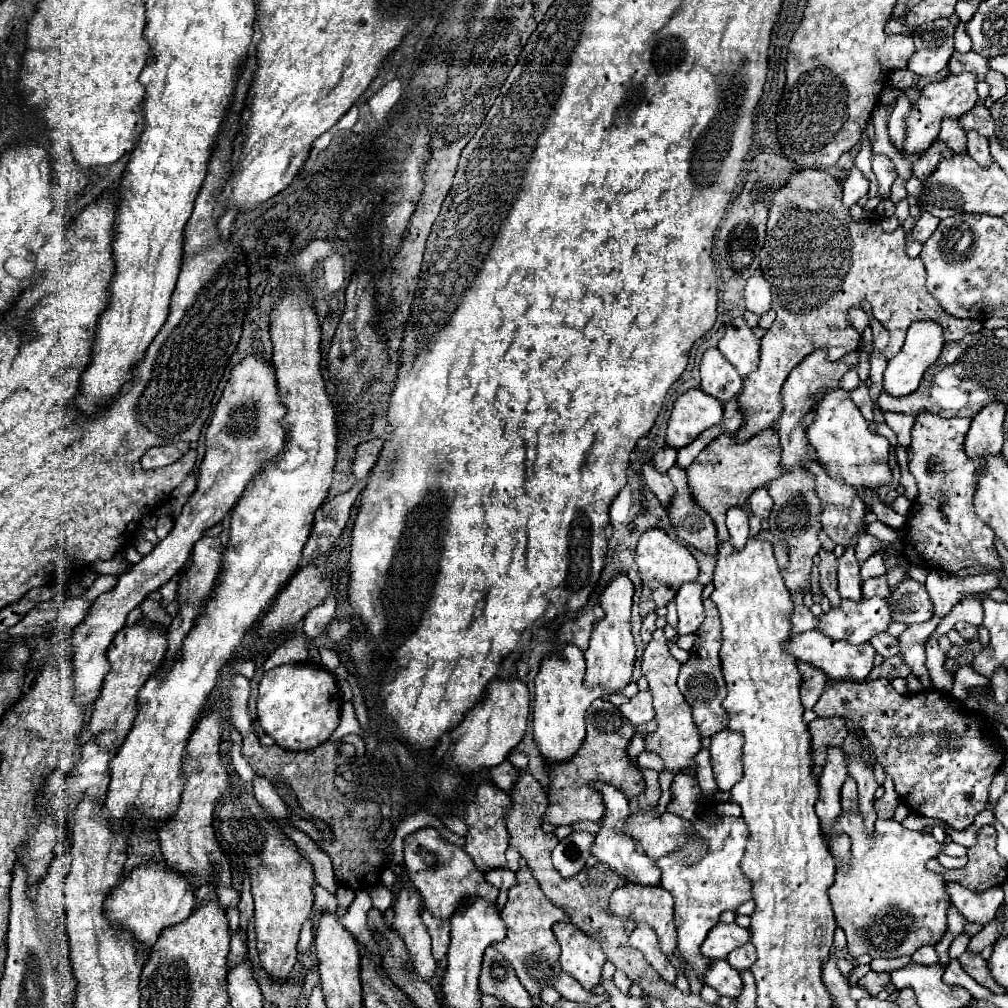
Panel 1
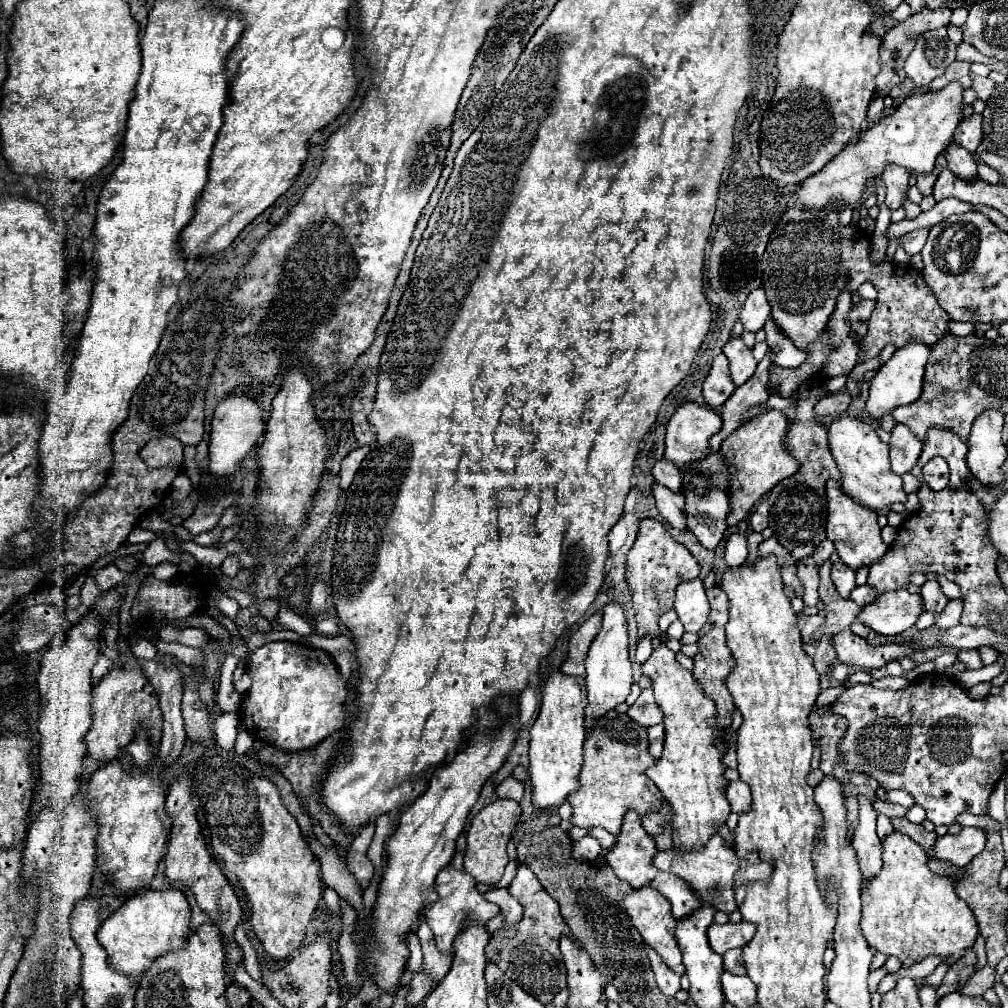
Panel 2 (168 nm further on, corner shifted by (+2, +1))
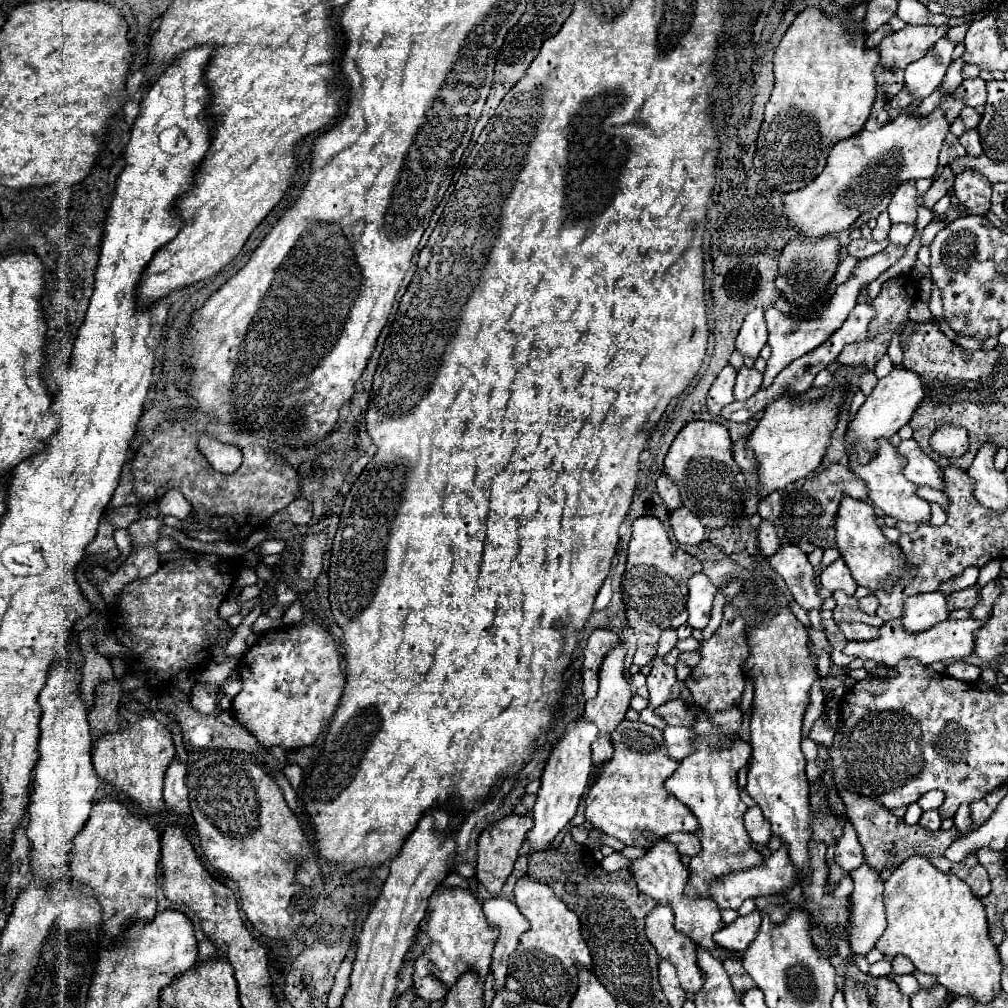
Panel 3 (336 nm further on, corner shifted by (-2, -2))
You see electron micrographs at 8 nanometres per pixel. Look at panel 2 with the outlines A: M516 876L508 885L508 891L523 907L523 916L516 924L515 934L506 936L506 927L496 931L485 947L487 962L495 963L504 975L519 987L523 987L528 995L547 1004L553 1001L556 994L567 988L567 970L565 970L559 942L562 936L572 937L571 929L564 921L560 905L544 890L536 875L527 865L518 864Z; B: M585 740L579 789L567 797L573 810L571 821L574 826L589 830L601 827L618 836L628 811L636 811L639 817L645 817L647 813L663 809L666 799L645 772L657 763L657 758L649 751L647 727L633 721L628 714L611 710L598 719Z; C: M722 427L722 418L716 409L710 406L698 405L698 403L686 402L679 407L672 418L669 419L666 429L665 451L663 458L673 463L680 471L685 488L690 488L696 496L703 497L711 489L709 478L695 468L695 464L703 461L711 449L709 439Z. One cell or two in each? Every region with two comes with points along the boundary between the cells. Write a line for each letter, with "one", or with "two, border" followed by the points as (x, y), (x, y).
A: one
B: one
C: one

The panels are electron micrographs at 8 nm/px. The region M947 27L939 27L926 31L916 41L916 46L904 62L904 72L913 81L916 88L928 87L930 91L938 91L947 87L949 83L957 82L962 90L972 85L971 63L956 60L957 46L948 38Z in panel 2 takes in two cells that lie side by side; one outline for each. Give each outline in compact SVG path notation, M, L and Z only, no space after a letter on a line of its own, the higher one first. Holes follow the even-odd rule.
M947 27L926 31L904 62L904 72L916 88L927 87L956 60L957 46L948 38Z
M955 60L949 64L943 75L932 80L927 87L930 91L938 91L947 87L949 83L957 82L962 86L962 90L966 90L972 85L971 76L971 63Z

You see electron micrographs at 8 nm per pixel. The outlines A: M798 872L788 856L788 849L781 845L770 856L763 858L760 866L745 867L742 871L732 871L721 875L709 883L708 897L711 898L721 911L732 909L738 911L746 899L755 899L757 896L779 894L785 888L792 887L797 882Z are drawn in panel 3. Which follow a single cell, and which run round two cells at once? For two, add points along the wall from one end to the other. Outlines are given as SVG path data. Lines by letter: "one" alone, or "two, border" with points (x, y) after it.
A: one

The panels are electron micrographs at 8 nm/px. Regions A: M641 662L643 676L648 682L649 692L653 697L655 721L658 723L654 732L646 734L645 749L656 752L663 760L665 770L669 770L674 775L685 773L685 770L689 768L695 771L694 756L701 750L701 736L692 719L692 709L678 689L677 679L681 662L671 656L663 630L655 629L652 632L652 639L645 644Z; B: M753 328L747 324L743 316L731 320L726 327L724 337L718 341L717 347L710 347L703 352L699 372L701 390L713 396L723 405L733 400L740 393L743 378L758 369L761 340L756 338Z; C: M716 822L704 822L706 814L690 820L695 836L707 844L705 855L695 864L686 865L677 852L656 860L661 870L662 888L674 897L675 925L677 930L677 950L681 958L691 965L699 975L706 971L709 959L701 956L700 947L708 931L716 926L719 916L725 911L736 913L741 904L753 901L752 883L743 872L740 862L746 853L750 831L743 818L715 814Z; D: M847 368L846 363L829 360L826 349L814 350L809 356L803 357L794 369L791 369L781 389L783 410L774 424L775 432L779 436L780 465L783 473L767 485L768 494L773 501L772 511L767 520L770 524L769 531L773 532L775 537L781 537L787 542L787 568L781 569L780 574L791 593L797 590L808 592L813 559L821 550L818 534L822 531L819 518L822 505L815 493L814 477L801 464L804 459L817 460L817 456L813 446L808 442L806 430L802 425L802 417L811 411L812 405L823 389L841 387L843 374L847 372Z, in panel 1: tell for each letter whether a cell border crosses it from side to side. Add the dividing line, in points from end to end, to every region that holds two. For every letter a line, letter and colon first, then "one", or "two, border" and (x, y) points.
A: one
B: two, border (717, 346), (721, 355), (735, 367), (737, 373), (742, 378)
C: one
D: one

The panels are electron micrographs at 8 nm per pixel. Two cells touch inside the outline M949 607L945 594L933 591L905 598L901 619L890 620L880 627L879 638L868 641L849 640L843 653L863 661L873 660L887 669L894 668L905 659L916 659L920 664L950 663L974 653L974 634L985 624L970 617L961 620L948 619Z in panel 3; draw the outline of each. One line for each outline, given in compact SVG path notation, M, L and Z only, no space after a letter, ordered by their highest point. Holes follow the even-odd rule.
M933 591L915 594L905 598L903 603L901 626L908 634L924 633L949 615L945 594Z
M970 617L961 620L943 620L939 624L924 630L924 633L908 634L901 626L901 619L890 620L880 627L879 638L868 641L849 640L843 653L863 661L873 660L887 669L894 668L905 659L916 659L920 664L927 665L933 662L950 663L953 659L964 659L974 653L974 634L985 624L985 621L976 621Z

